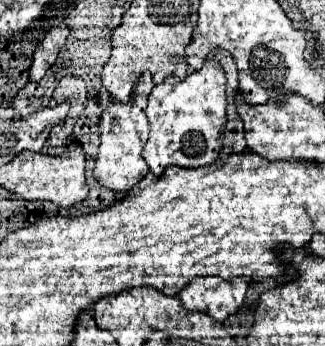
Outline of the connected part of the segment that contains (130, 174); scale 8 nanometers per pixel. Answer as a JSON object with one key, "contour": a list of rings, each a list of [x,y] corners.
{"contour":[[[145,71],[139,77],[139,81],[135,83],[131,99],[127,103],[111,101],[107,105],[107,109],[103,111],[103,115],[99,117],[101,145],[99,145],[99,153],[95,159],[93,175],[103,187],[125,193],[125,191],[133,189],[149,173],[149,167],[141,155],[141,149],[145,147],[145,143],[149,139],[149,121],[145,115],[145,107],[147,107],[147,97],[149,97],[151,89],[153,89],[153,77],[149,71]]]}

